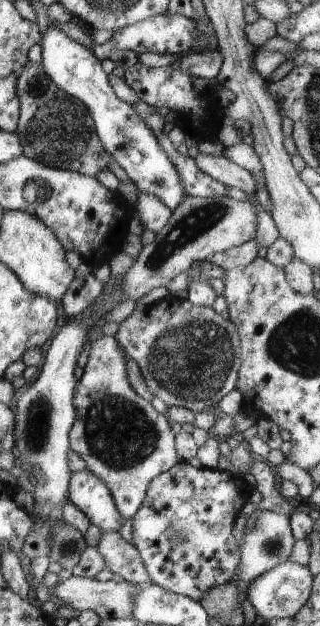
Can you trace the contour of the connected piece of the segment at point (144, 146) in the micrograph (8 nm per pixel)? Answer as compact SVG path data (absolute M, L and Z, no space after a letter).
M49 25L40 40L43 71L61 91L69 97L75 97L86 105L88 114L93 118L95 133L99 136L111 157L127 173L138 191L149 193L161 199L172 210L177 209L187 197L185 187L181 185L179 171L175 169L171 157L161 147L155 133L147 123L137 115L133 105L121 101L111 89L109 74L101 68L102 60L97 59L92 50L83 47L74 39L67 37L58 26Z

